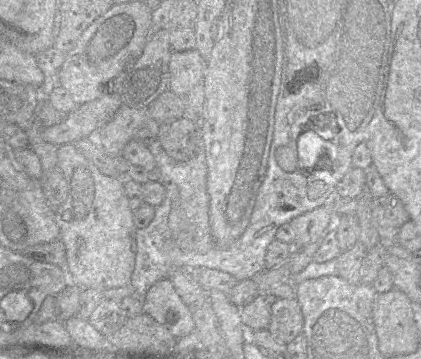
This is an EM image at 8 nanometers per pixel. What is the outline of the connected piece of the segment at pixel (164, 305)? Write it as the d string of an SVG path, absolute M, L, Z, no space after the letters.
M164 278L156 282L143 298L144 313L166 328L177 339L195 330L190 308L177 293L173 282Z

